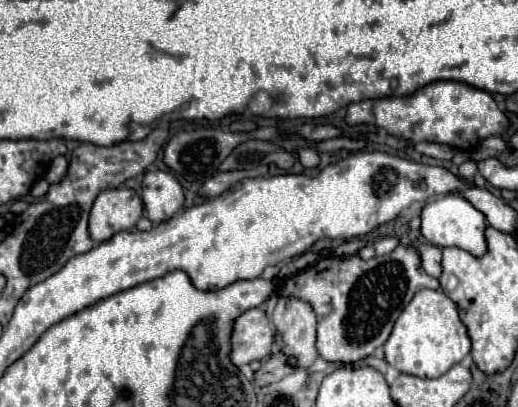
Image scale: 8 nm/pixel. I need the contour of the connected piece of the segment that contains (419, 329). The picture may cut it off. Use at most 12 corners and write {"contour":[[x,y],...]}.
{"contour":[[420,289],[384,345],[400,373],[440,377],[470,353],[458,307]]}

